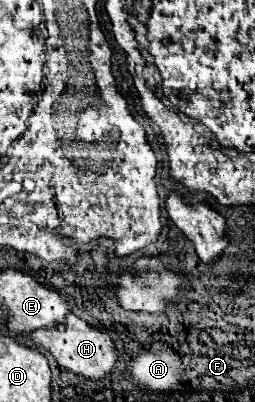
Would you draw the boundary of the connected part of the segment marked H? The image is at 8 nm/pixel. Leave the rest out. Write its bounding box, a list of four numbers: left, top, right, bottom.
[29,313,117,379]

